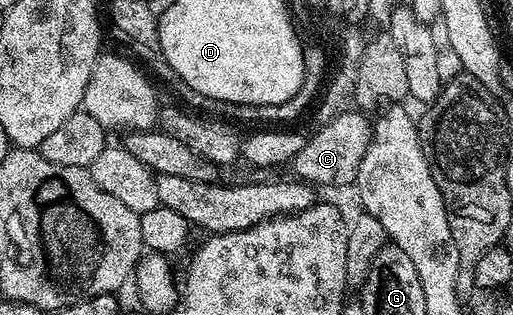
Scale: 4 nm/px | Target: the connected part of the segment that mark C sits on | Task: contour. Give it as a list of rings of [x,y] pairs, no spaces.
[[[351,110],[340,114],[332,122],[317,127],[312,136],[306,138],[305,146],[297,153],[290,168],[297,179],[313,186],[346,186],[353,185],[358,178],[360,164],[364,158],[364,152],[370,147],[373,138],[373,127],[365,113]]]

